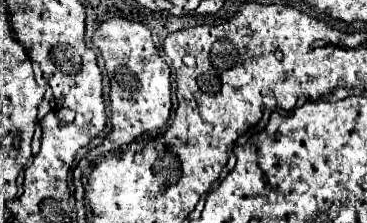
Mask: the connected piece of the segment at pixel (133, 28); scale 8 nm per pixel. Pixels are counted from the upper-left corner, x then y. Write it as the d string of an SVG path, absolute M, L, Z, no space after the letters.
M108 19L92 35L92 43L104 57L104 67L110 77L112 103L112 133L108 138L115 147L132 143L146 131L156 131L170 117L170 67L154 47L150 29L128 19Z

